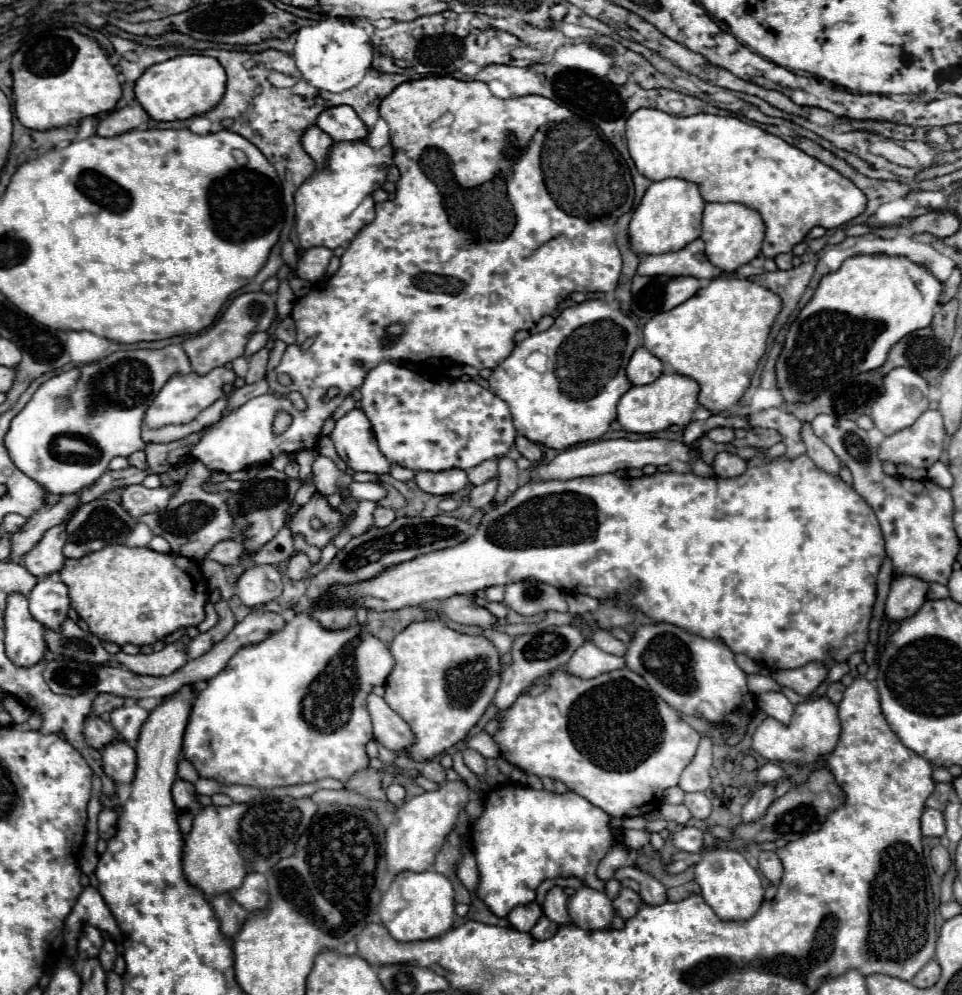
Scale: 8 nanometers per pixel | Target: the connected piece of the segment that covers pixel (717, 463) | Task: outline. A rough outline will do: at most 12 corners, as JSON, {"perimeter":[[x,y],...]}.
{"perimeter":[[720,452],[714,460],[718,478],[738,478],[746,462],[734,454]]}

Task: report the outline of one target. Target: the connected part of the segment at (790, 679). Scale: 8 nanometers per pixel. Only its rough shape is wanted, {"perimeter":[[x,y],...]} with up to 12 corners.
{"perimeter":[[818,662],[776,670],[772,678],[806,698],[822,684],[826,666]]}

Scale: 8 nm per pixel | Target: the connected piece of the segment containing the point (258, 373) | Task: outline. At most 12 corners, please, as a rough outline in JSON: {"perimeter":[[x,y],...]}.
{"perimeter":[[262,348],[250,358],[246,384],[266,376],[268,350]]}

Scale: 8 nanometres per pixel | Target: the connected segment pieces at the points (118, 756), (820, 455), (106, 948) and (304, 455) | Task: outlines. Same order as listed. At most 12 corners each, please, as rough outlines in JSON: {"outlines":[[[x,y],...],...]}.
{"outlines":[[[126,742],[102,750],[102,768],[116,784],[130,784],[136,752]],[[804,424],[808,458],[824,472],[838,476],[834,452]],[[112,940],[104,942],[98,958],[102,968],[110,972],[116,958]],[[302,450],[296,454],[300,464],[300,480],[310,476],[316,454],[314,450]]]}

